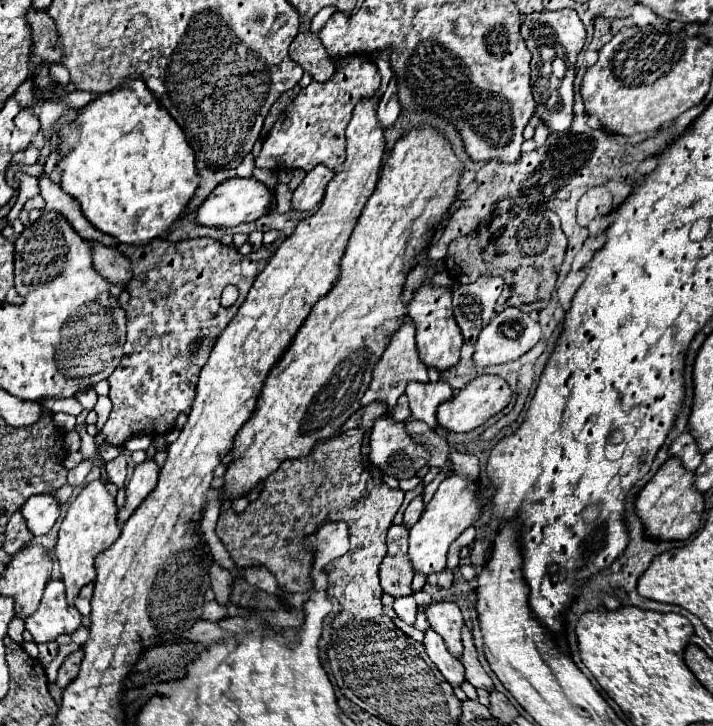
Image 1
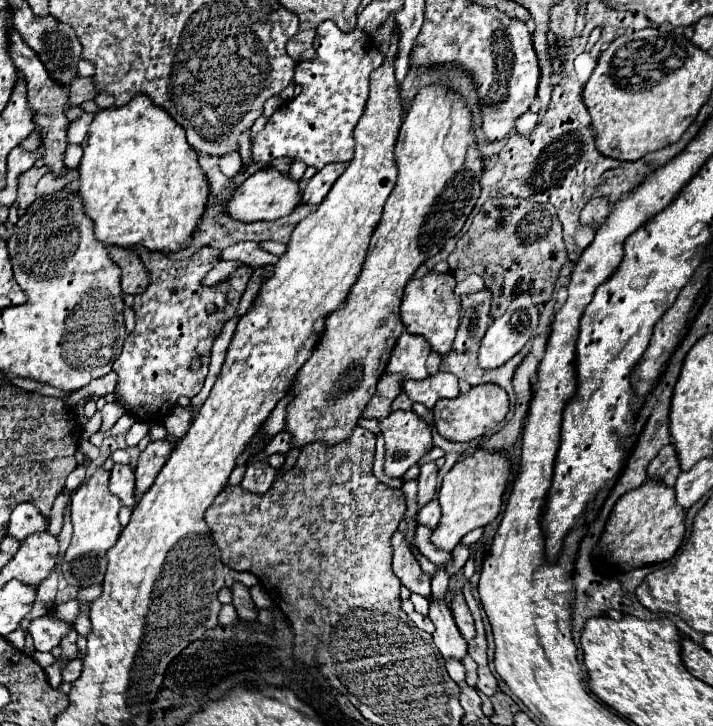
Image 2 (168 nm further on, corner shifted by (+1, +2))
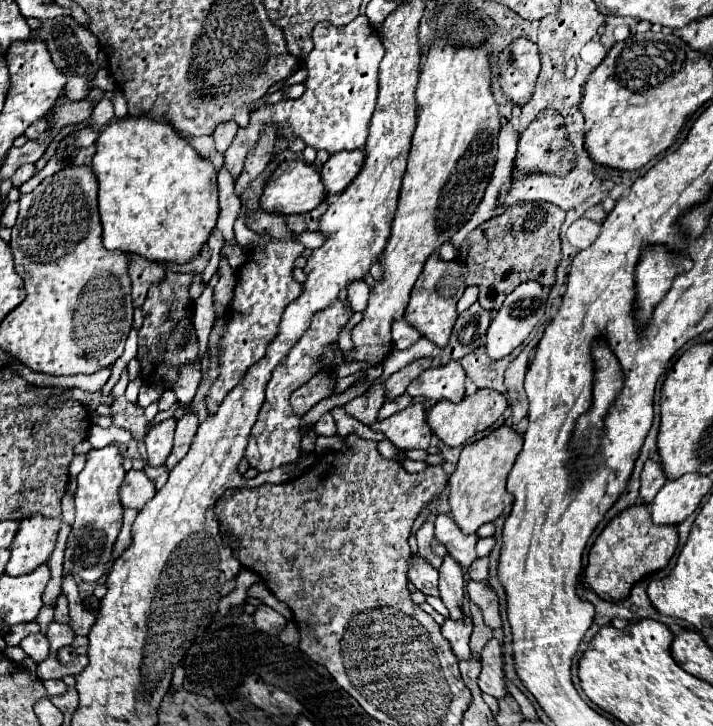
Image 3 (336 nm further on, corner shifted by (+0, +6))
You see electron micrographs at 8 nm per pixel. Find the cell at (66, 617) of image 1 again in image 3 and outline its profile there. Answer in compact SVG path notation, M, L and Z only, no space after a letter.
M30 634L20 642L20 646L36 662L44 660L50 654L50 640L46 638L46 634Z

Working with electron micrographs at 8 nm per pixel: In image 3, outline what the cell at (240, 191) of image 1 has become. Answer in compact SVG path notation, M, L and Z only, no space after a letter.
M302 160L282 162L272 176L266 180L266 188L260 196L260 208L264 212L276 212L276 214L304 214L314 210L324 200L324 186L320 180L320 172Z

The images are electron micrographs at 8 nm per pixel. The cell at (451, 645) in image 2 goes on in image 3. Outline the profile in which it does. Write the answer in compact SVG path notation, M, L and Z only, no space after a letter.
M446 556L440 566L438 590L440 590L440 600L446 604L446 608L450 612L448 618L454 622L464 620L464 612L462 612L464 574L462 574L460 564L456 564L456 560L452 560L450 556Z

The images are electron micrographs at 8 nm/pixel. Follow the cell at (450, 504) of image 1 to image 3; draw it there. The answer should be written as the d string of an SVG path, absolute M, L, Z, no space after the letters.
M506 424L462 448L456 472L448 478L448 504L452 520L460 526L464 534L474 534L478 526L494 522L502 514L502 510L512 504L512 494L506 492L506 478L520 450L522 436Z

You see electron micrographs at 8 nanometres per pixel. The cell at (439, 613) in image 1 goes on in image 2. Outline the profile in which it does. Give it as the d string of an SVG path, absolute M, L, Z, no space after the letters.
M457 594L457 596L453 598L451 610L453 610L455 622L457 622L463 638L465 638L465 640L471 640L471 638L475 636L475 618L471 616L471 610L469 610L463 594Z

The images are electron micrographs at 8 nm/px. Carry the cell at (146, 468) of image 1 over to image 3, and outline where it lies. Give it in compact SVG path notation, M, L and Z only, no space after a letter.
M170 418L170 420L164 420L148 430L144 444L146 444L146 454L148 454L150 466L164 466L166 464L166 458L172 452L174 428L176 428L176 420Z

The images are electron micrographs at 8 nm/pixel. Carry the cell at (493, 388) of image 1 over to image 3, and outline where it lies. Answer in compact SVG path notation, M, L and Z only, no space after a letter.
M480 388L476 390L476 394L472 396L466 396L462 402L454 404L450 400L440 400L432 406L430 414L428 414L428 424L432 428L432 432L448 446L462 446L466 444L474 434L486 430L488 426L492 426L500 416L502 412L506 410L508 402L504 398L504 394L496 392L496 390L490 390L490 388Z

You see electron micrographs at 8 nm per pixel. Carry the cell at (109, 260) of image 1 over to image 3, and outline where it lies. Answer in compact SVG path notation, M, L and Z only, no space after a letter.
M128 254L128 256L130 256L128 274L132 280L132 300L134 300L134 306L142 306L150 284L160 282L166 272L158 262L150 262L138 254Z

